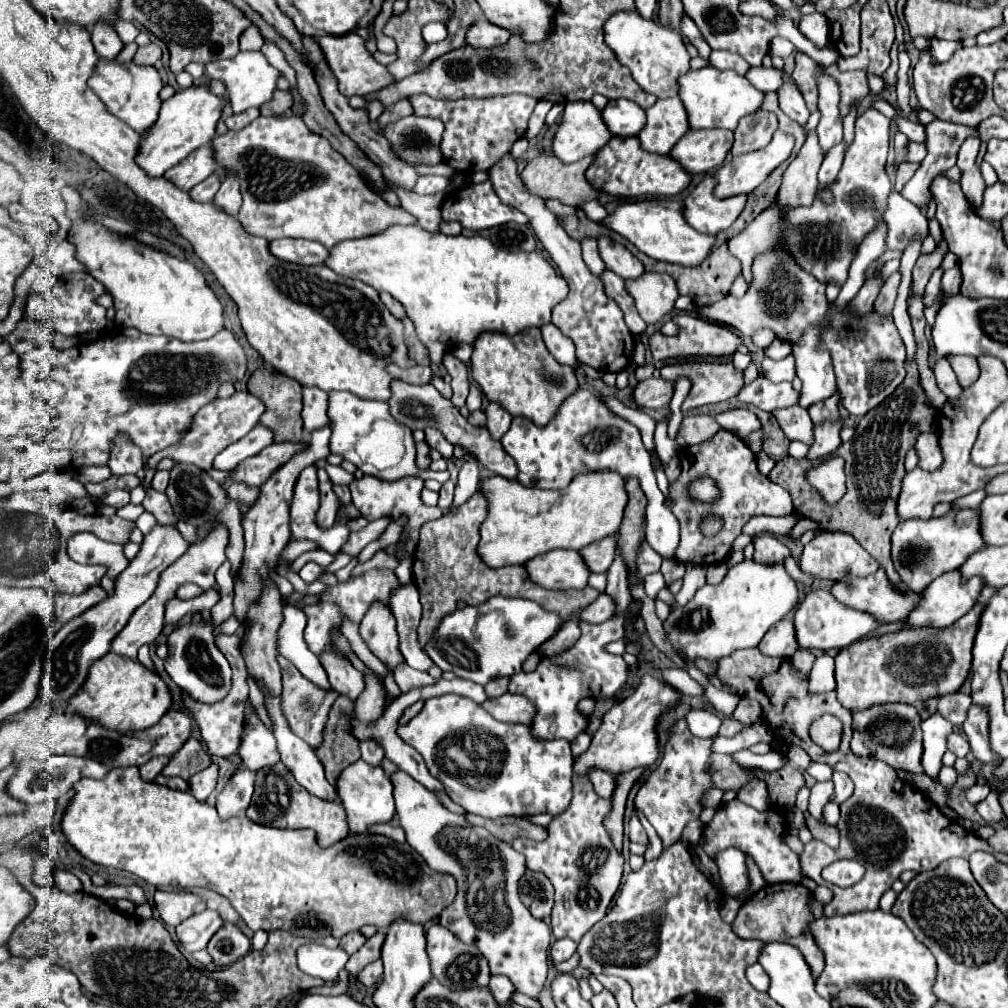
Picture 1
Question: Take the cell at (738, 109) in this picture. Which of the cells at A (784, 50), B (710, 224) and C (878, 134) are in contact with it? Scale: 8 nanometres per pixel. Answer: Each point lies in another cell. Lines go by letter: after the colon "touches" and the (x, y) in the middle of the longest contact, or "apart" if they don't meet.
A: apart
B: apart
C: apart

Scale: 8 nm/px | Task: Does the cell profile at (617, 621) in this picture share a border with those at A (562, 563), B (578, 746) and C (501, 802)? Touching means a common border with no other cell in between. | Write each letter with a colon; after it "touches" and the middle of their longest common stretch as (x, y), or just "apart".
A: apart
B: touches (577, 734)
C: touches (547, 739)

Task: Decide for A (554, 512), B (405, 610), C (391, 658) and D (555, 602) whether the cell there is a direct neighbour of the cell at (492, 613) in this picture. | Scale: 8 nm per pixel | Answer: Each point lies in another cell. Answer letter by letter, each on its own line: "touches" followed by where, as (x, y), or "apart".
A: apart
B: touches (429, 656)
C: apart
D: touches (522, 598)

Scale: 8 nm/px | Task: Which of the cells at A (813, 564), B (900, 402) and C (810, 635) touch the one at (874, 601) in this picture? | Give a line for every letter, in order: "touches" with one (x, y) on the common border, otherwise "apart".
A: touches (857, 576)
B: touches (889, 578)
C: touches (855, 608)

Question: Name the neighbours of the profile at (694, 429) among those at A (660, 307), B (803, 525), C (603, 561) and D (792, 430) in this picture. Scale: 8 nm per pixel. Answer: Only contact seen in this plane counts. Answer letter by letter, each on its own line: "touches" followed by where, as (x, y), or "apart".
A: apart
B: apart
C: apart
D: apart

